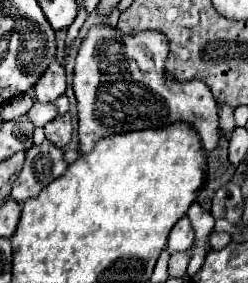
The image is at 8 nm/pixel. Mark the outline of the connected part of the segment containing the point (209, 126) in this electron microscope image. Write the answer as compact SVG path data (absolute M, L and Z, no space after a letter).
M95 24L87 30L87 36L79 44L73 68L83 154L91 152L99 138L131 130L163 128L175 122L189 124L199 134L207 152L217 146L219 116L211 90L199 80L197 88L181 88L179 82L165 78L167 52L169 40L163 32L121 34L117 26L109 24Z

